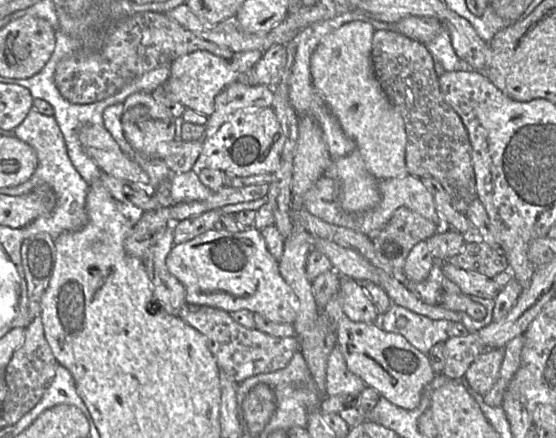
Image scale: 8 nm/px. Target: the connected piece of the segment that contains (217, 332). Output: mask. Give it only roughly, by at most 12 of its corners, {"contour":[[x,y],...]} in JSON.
{"contour":[[185,303],[178,317],[237,384],[286,367],[296,336],[246,328],[219,308]]}

